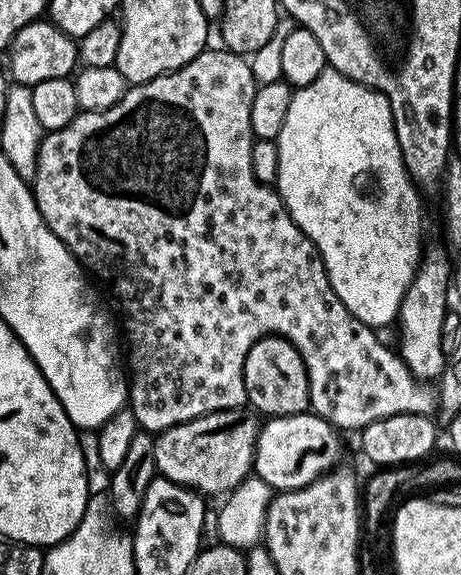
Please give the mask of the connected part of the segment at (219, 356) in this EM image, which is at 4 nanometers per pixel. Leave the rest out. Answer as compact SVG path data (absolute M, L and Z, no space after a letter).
M224 47L216 48L206 48L205 52L191 59L191 63L182 69L175 69L166 76L145 81L142 85L126 88L123 99L111 107L78 112L75 120L67 127L46 132L42 136L37 156L37 175L31 181L33 198L37 201L47 227L51 227L53 234L71 250L92 276L94 273L97 277L106 277L113 284L113 293L125 312L123 341L127 346L128 404L138 426L144 432L156 435L208 413L242 408L246 404L243 367L247 351L251 351L259 339L274 335L286 337L297 348L309 368L309 404L312 412L338 431L360 431L375 423L375 419L387 419L400 413L436 414L439 406L434 386L413 377L409 368L401 362L400 356L394 350L392 353L377 338L378 330L355 319L351 311L343 307L339 295L335 295L331 287L325 264L319 251L313 247L313 241L307 239L295 219L291 219L276 188L255 179L251 165L251 147L255 140L251 113L252 100L255 99L259 84L253 77L250 62L242 54L231 53Z

